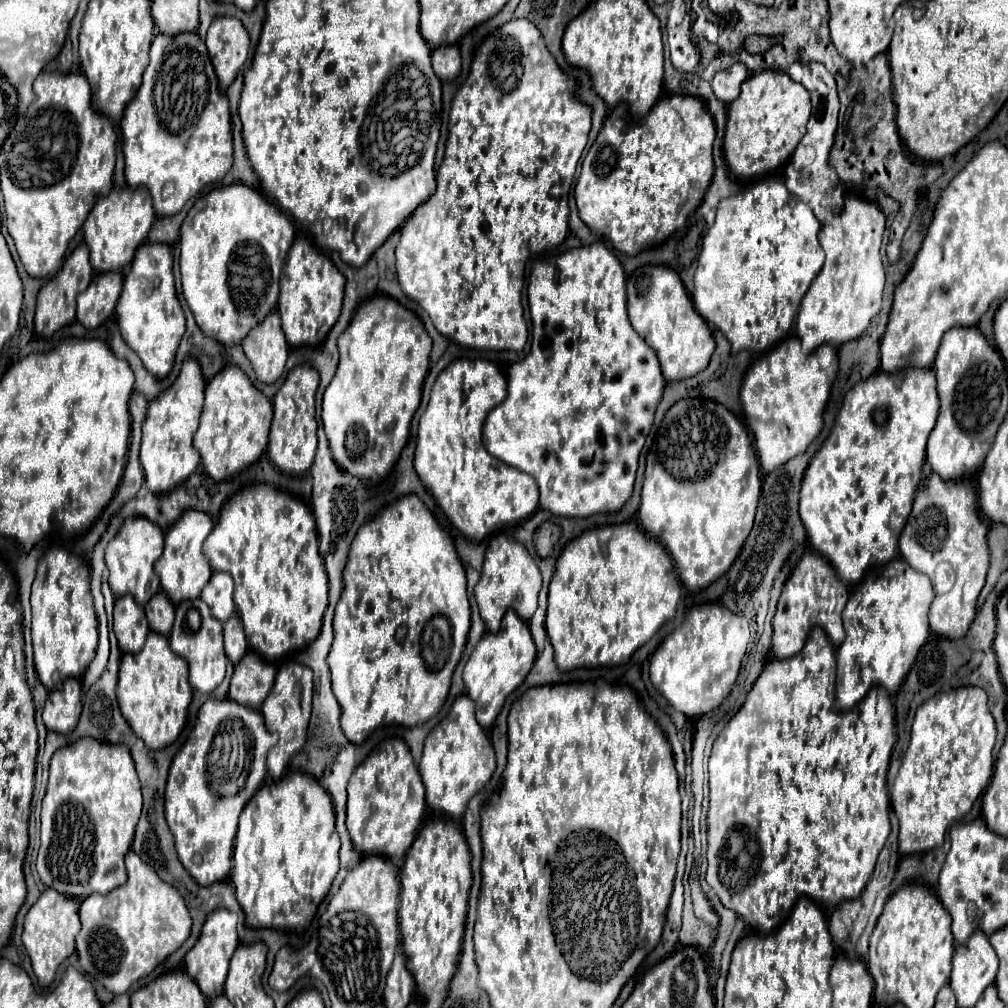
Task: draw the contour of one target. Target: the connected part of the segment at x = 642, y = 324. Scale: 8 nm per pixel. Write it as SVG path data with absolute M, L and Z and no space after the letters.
M642 265L628 277L628 317L636 333L656 351L664 379L682 381L704 371L714 353L706 321L696 313L680 277L664 265Z

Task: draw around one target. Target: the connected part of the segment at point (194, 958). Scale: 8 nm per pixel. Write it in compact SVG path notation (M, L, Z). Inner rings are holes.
M218 909L212 915L206 917L200 937L196 941L196 945L186 953L186 973L200 985L200 991L208 997L214 999L218 995L222 995L224 989L224 981L226 981L226 973L228 973L228 961L234 955L238 947L238 935L236 935L236 915L232 911L226 909Z

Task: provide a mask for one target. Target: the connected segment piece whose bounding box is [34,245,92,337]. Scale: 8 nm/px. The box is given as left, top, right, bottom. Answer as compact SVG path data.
M78 245L76 251L66 259L62 271L54 277L54 281L46 283L38 293L38 305L36 305L36 333L42 337L52 337L60 327L74 321L76 315L76 297L90 285L92 279L92 267L88 263L88 247Z

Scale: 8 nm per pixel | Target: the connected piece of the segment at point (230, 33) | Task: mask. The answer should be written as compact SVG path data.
M216 17L208 29L204 43L218 75L220 89L226 91L248 57L248 31L234 17Z

